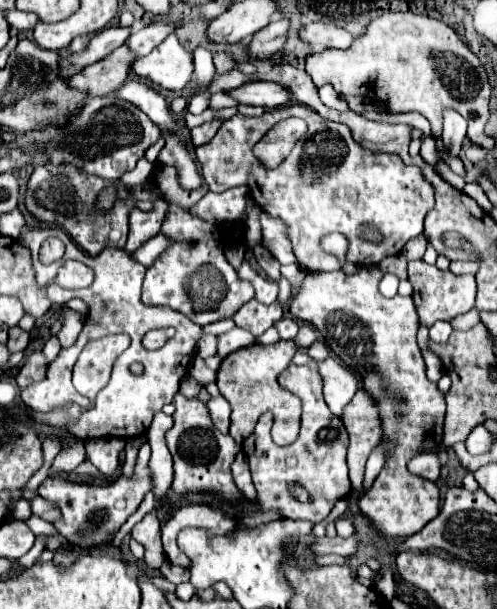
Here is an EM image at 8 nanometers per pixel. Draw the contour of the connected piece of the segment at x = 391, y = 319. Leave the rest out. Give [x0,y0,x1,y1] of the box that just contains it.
[290,267,446,539]

